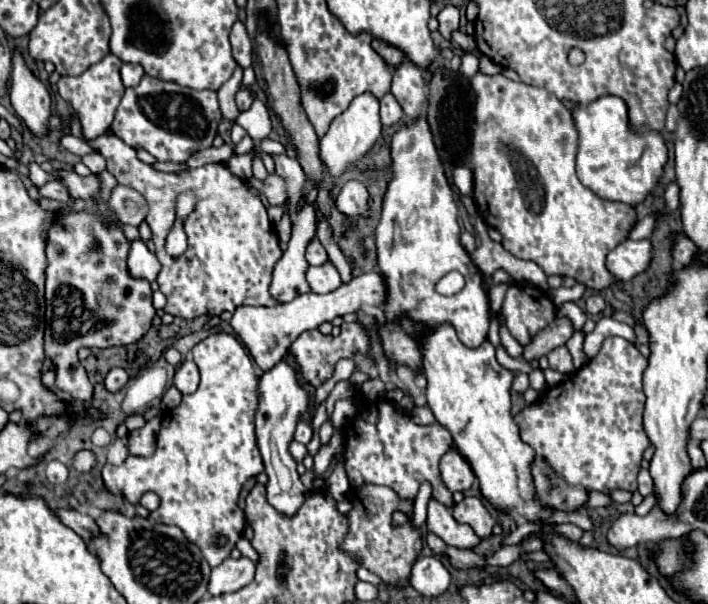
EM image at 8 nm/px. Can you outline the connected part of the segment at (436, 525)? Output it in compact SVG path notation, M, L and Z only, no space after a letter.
M430 498L428 500L428 530L436 536L440 536L448 546L454 548L474 548L480 538L472 532L472 528L468 528L468 524L458 524L452 514L450 508L446 508L444 504L440 504L438 500Z

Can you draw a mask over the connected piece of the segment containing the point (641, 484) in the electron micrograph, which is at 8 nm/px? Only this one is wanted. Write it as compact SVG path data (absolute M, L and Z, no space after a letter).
M642 468L638 474L638 492L642 496L648 496L653 492L653 481L648 469Z

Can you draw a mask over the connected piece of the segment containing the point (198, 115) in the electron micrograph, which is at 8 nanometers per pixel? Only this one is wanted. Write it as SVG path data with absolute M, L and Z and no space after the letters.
M144 76L134 88L128 88L112 122L112 132L132 148L144 148L158 162L186 162L192 154L210 148L222 120L216 92L196 92L176 82L162 82L152 76Z

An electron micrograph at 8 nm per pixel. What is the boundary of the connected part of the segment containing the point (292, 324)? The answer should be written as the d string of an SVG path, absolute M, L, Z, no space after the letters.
M378 272L360 274L352 278L348 284L342 284L340 288L328 292L328 294L300 294L288 304L280 304L274 308L262 308L262 306L240 306L236 308L230 324L238 338L246 344L252 358L262 370L272 368L276 360L282 360L290 348L290 344L306 330L318 328L322 322L332 322L338 316L356 312L362 304L382 306L384 304L384 278Z

